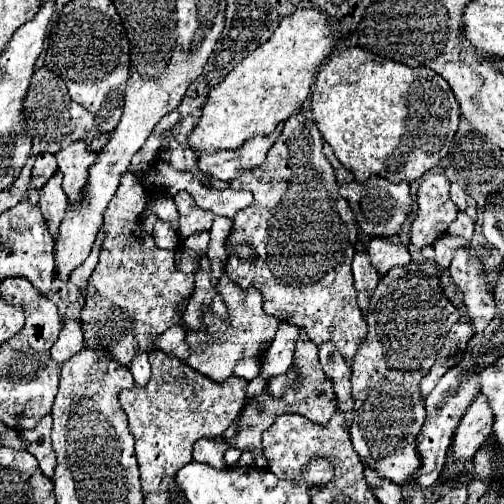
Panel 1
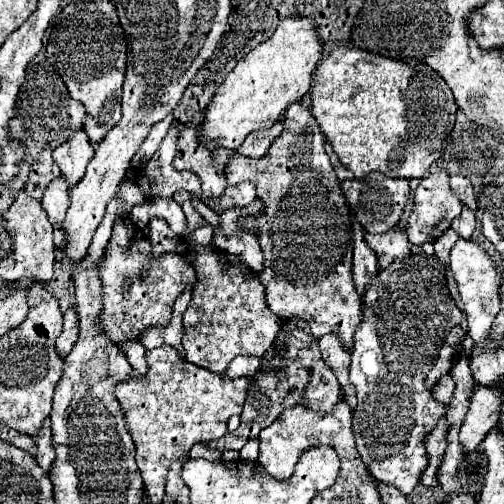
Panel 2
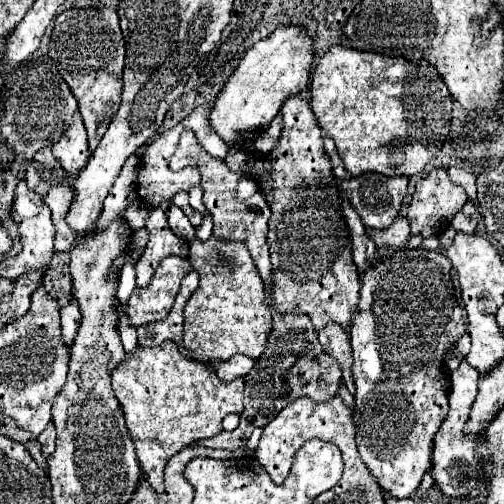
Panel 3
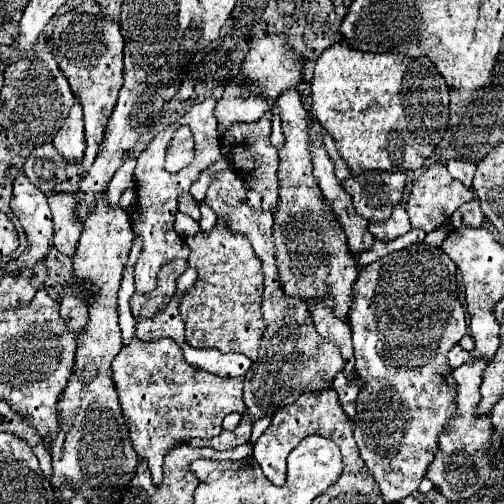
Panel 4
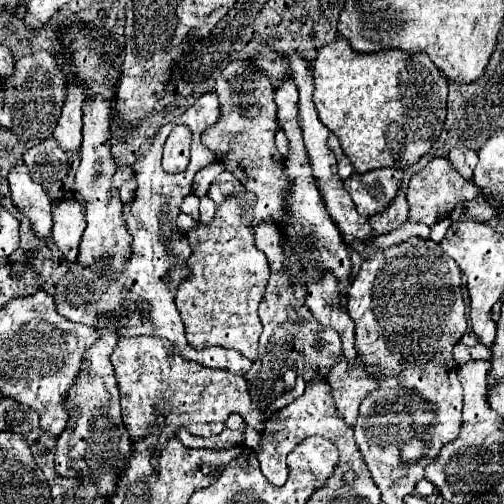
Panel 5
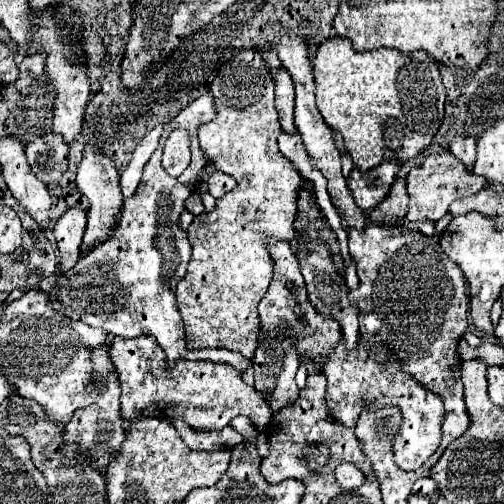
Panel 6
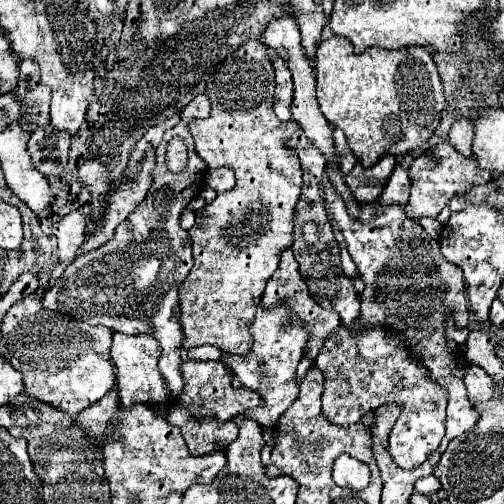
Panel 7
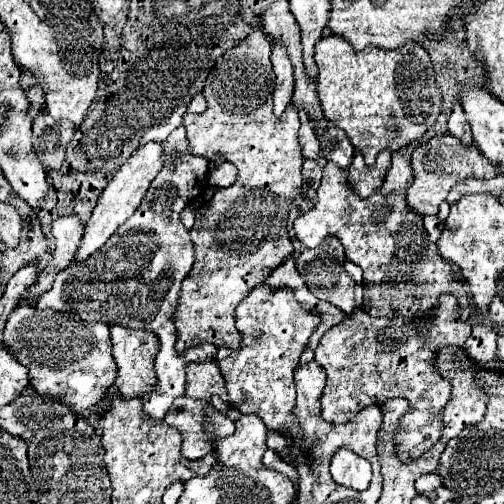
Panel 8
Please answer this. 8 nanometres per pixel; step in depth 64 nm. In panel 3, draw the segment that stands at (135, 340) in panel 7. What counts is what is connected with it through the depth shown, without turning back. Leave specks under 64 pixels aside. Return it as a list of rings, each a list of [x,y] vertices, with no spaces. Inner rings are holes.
[[[166,340],[158,346],[152,346],[152,348],[144,348],[138,344],[134,352],[128,352],[126,358],[112,372],[112,388],[114,388],[116,398],[120,400],[128,432],[136,446],[140,468],[156,492],[164,490],[164,466],[170,456],[174,456],[176,452],[180,452],[182,448],[190,446],[192,442],[196,442],[200,438],[212,438],[212,436],[220,434],[222,418],[232,412],[240,414],[244,410],[244,406],[242,406],[244,380],[242,378],[236,378],[232,382],[220,380],[212,372],[212,368],[184,358],[178,352],[176,342],[170,342],[170,340]]]

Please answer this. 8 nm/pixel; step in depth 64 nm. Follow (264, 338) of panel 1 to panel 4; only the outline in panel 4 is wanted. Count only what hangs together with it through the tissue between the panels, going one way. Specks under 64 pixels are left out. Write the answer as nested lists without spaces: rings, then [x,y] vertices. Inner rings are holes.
[[[218,218],[216,226],[210,232],[198,232],[194,236],[188,236],[186,242],[192,250],[188,266],[198,272],[196,284],[180,298],[180,314],[186,324],[186,342],[192,348],[218,348],[220,352],[240,352],[250,360],[256,360],[260,338],[264,332],[264,320],[260,316],[264,272],[262,262],[256,256],[250,240],[244,234],[230,230],[224,218]]]

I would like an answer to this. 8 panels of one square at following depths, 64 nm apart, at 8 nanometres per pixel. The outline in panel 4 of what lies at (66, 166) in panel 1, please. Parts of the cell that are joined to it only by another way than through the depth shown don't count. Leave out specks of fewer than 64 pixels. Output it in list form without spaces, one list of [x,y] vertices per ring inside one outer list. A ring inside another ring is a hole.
[[[78,98],[70,108],[68,118],[64,120],[64,126],[56,132],[52,144],[66,160],[70,160],[70,162],[82,160],[84,136],[82,136],[82,106],[80,106]]]

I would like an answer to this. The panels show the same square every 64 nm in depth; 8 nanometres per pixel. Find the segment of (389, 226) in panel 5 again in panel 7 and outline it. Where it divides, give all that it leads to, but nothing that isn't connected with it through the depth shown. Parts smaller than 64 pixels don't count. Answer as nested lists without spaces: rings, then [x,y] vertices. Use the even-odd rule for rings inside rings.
[[[400,162],[394,166],[390,180],[380,196],[382,204],[406,204],[408,202],[408,188],[410,188],[410,174]]]

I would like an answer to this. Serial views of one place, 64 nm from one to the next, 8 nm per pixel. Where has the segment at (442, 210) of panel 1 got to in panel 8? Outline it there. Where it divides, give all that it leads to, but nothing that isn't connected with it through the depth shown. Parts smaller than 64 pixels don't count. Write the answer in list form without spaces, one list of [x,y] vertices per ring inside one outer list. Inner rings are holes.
[[[452,134],[434,136],[426,144],[418,146],[412,152],[410,164],[412,164],[412,170],[414,170],[414,182],[408,188],[406,200],[408,200],[408,206],[412,210],[416,210],[418,214],[422,214],[422,216],[426,216],[426,214],[438,214],[438,206],[442,204],[442,200],[448,196],[450,188],[458,180],[464,180],[468,176],[486,178],[488,180],[488,178],[494,178],[498,174],[496,166],[492,162],[488,162],[482,156],[482,152],[478,152],[476,144],[466,146],[460,140],[456,140],[456,136],[452,136]]]

